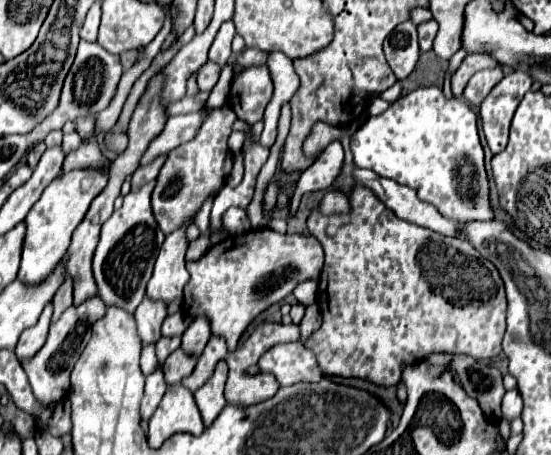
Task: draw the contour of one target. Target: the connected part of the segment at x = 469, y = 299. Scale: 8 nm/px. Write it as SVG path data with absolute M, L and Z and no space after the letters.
M362 185L354 187L354 193L350 195L350 203L352 203L352 213L348 213L348 215L328 215L326 217L326 215L320 215L318 209L314 209L312 215L308 217L308 229L322 243L324 253L326 253L326 263L324 263L324 269L320 275L320 293L318 293L322 327L304 343L310 351L314 351L320 369L326 375L362 377L362 379L370 379L378 385L388 387L388 385L396 385L400 381L400 369L404 363L422 361L428 353L464 353L478 361L496 357L502 351L502 337L506 333L506 311L508 311L508 299L506 299L504 283L502 283L498 269L488 259L480 257L480 253L466 239L446 237L432 229L412 225L404 219L394 217L394 213L382 201L378 201L378 197L370 189L366 189Z

